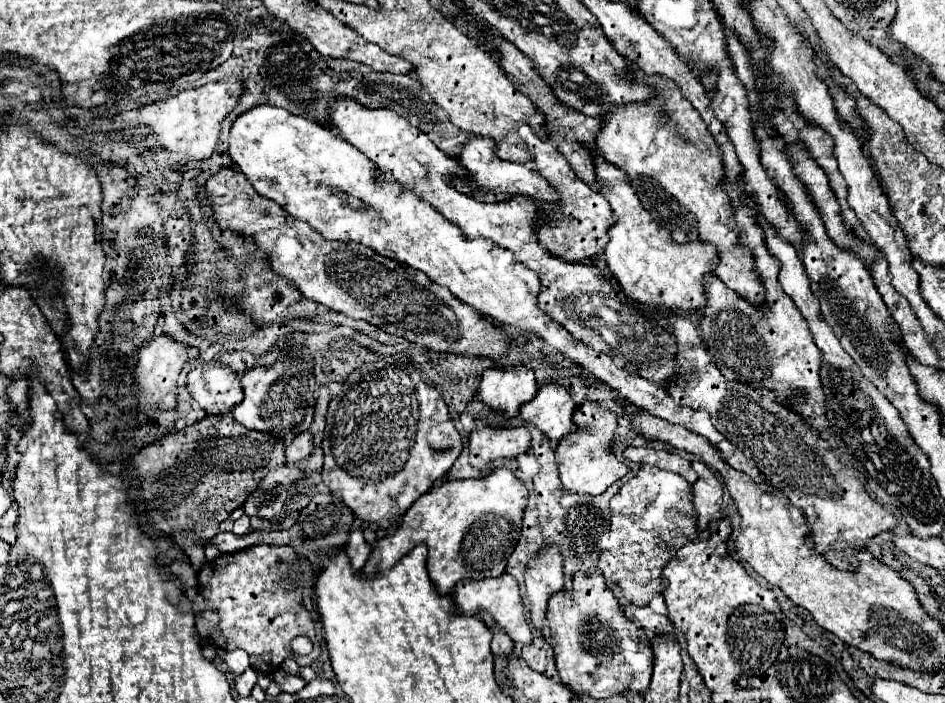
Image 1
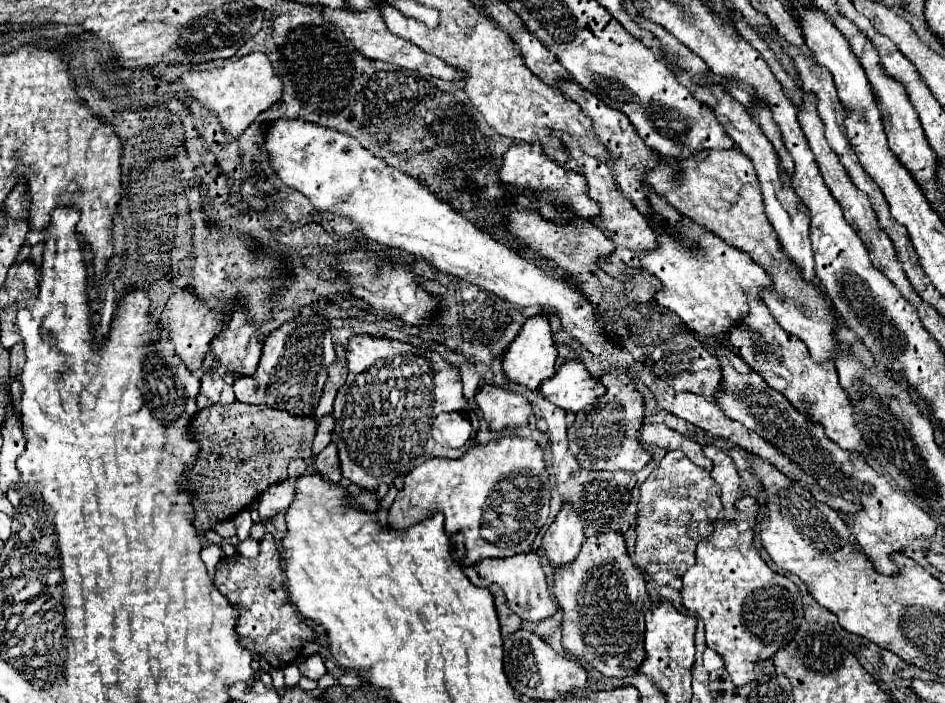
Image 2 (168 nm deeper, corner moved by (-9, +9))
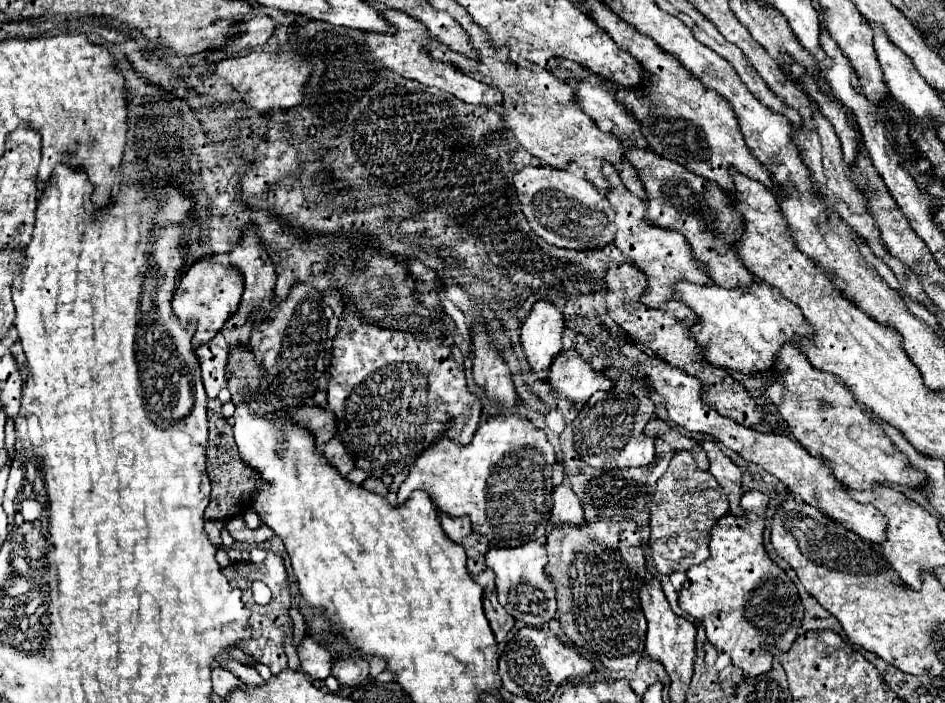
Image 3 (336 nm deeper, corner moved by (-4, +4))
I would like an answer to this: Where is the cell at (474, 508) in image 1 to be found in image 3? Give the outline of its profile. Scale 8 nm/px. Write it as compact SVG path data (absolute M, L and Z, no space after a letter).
M497 414L479 424L467 446L445 436L431 444L399 486L397 498L403 504L413 490L431 492L437 510L469 516L475 532L489 536L491 546L513 548L549 530L553 464L555 450L543 430L517 414Z

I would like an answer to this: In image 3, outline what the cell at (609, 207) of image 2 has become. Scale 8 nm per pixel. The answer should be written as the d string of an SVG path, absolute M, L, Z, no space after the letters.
M611 164L603 166L603 176L613 184L613 190L607 192L607 198L613 206L613 210L617 212L617 216L615 216L615 224L617 224L615 246L635 262L635 266L647 276L647 282L649 282L647 290L643 294L643 304L665 312L669 300L679 300L679 296L675 296L675 280L681 280L681 278L691 280L693 284L713 284L711 276L707 276L707 268L703 268L703 264L695 264L695 260L691 256L691 246L687 244L687 240L681 232L663 230L663 228L651 224L645 216L647 214L645 202L641 198L633 196L623 186L619 172Z

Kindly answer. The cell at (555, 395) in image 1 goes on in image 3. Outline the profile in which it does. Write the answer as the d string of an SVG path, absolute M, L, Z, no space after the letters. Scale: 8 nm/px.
M563 350L549 372L549 382L553 386L555 398L571 400L571 402L585 402L591 398L591 392L607 390L615 384L601 372L595 372L589 362L581 358L579 352Z

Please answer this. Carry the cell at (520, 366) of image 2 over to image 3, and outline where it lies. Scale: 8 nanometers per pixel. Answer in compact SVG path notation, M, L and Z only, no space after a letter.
M539 300L521 326L521 346L539 378L549 376L555 356L561 352L565 316L547 300Z

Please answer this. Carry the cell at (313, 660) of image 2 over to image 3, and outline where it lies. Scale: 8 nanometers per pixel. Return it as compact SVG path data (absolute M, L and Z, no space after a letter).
M305 634L297 646L299 658L301 658L301 668L305 674L309 674L315 680L325 680L331 674L333 668L333 652L329 648L321 646L317 638L311 638L311 634Z

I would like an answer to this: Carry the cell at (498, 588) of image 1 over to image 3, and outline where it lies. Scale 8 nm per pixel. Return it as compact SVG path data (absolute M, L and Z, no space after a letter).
M531 540L527 544L521 544L519 548L489 548L485 564L497 576L495 584L497 584L499 604L515 620L523 620L527 626L543 626L555 616L557 612L555 584L551 584L551 578L545 574L547 554L541 542Z

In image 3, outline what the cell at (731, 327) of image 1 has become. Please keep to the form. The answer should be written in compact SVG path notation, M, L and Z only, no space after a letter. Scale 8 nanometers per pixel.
M791 346L781 348L777 370L779 376L765 380L767 396L791 428L791 434L813 456L823 456L833 464L839 482L851 490L869 490L879 484L897 484L913 490L927 486L927 474L919 468L911 468L907 456L903 456L885 436L883 428L861 410L853 392L845 388L839 378L815 370L805 354Z

